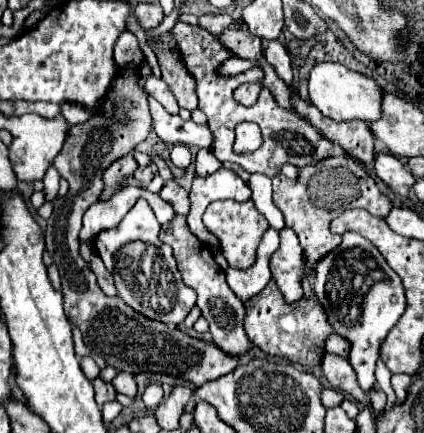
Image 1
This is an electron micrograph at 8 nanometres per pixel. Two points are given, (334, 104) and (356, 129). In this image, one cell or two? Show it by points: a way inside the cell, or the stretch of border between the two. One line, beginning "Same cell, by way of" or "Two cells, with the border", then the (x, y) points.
Two cells, with the border (310, 103), (313, 103), (323, 116), (331, 118), (335, 122), (361, 119), (370, 123)

